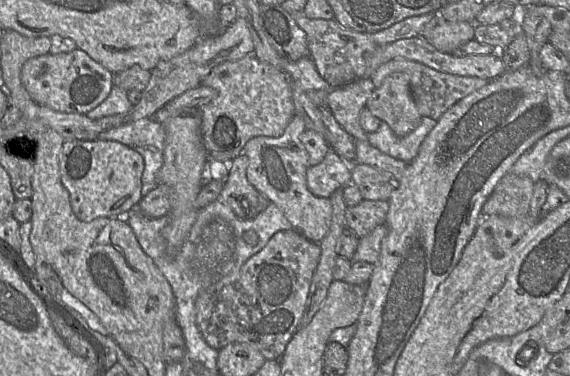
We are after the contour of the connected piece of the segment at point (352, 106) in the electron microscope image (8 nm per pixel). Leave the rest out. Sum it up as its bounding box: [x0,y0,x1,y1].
[327,77,374,140]

